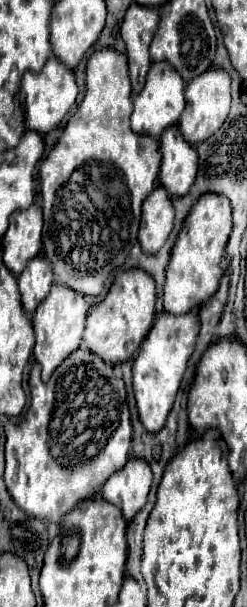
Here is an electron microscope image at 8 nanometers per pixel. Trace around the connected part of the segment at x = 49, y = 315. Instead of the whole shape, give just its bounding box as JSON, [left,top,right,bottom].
[32,284,90,382]

